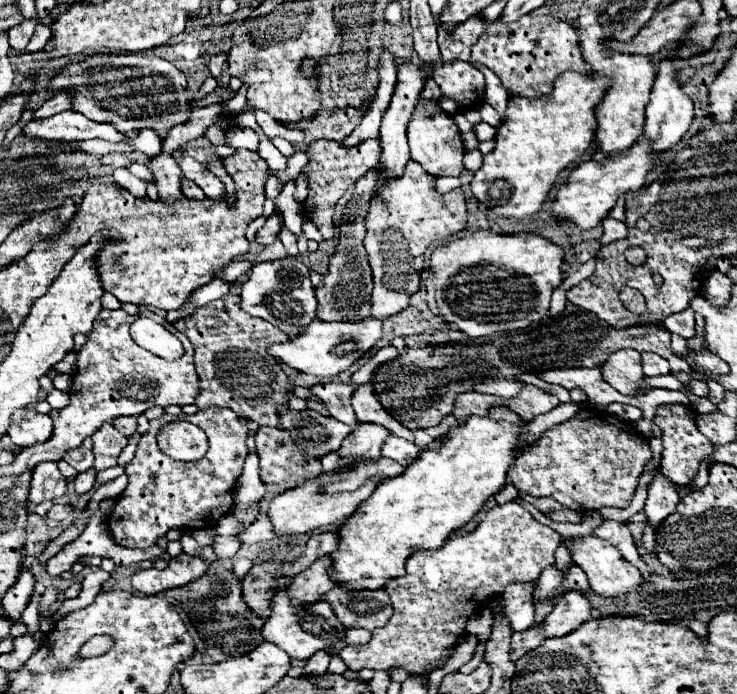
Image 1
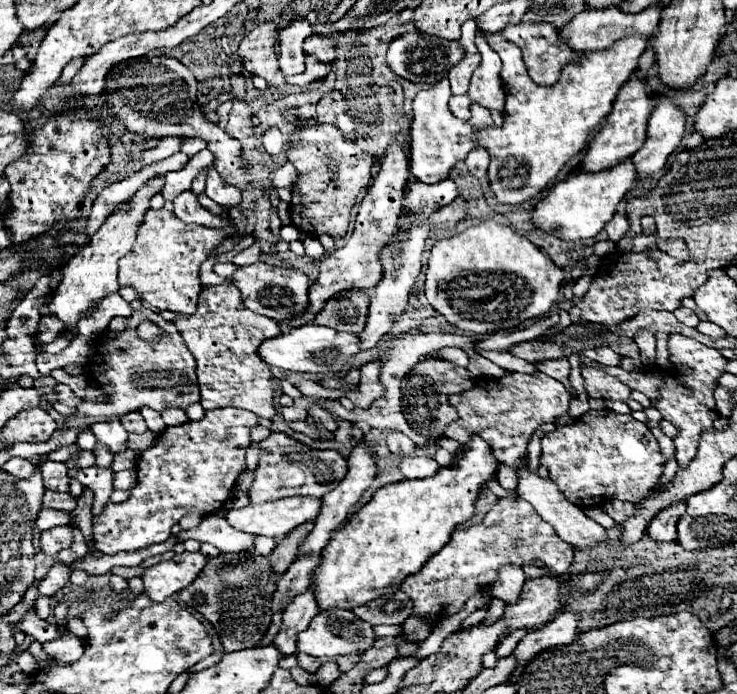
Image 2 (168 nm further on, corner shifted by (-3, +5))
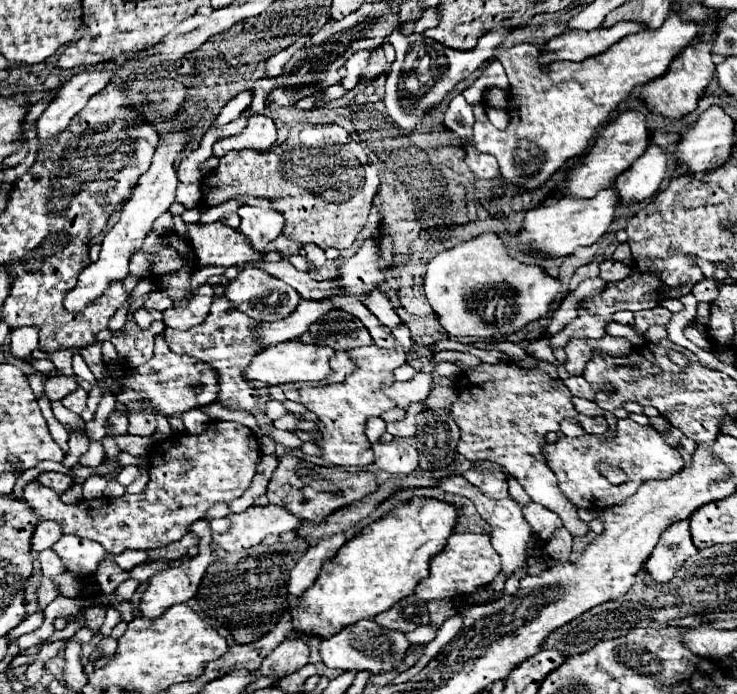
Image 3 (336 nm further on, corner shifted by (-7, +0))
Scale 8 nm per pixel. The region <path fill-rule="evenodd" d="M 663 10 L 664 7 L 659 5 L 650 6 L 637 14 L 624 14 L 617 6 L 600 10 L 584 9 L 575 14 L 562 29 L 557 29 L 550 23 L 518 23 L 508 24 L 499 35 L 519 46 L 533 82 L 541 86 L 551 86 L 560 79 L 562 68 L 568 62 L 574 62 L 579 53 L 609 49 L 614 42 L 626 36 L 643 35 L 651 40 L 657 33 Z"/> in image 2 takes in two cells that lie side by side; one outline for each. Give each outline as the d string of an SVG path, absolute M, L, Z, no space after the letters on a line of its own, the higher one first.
M659 5L650 6L637 14L624 14L618 10L617 6L600 10L584 9L583 12L575 14L562 29L559 29L559 35L566 45L579 53L609 49L610 46L614 45L614 42L626 36L643 35L651 40L653 35L657 33L657 25L659 25L663 10L664 7Z
M518 23L508 24L499 35L505 37L515 46L519 46L523 54L523 62L528 69L528 75L533 82L541 86L556 84L561 76L561 71L568 62L574 62L579 52L576 52L563 42L559 29L550 23Z

